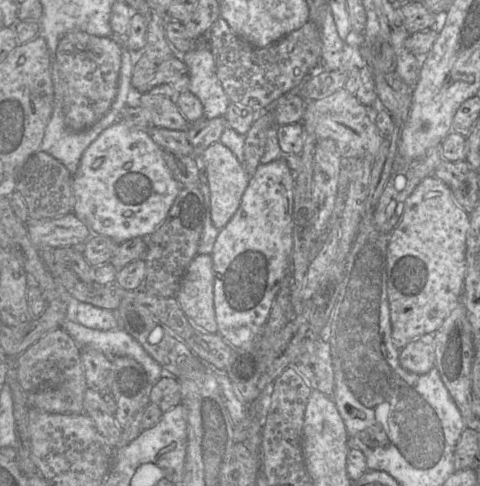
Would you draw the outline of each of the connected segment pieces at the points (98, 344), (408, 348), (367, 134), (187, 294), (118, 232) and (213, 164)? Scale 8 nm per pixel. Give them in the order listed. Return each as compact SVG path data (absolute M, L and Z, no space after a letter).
M65 320L61 329L66 331L81 349L95 349L108 358L126 356L136 360L144 368L151 385L162 377L163 369L160 364L121 327L112 330L96 330L76 321Z
M434 334L414 339L400 350L399 362L403 369L418 375L435 367Z
M344 88L326 98L305 102L302 125L306 133L317 137L317 142L323 139L333 140L342 159L376 157L385 140L375 123L377 110L367 109L358 101L356 95L350 94Z
M197 254L191 261L176 299L184 314L196 327L211 334L218 332L211 254Z
M118 119L114 124L105 129L84 151L76 173L73 175L74 214L86 224L94 235L102 235L113 239L119 244L136 237L147 238L165 220L181 185L172 176L164 159L164 150L151 138L148 130L139 130L133 125L128 125L125 120Z
M220 141L210 145L199 157L199 162L205 172L210 188L213 224L218 230L221 230L227 225L239 208L251 176L231 150Z

